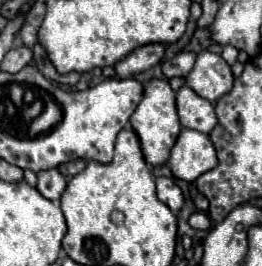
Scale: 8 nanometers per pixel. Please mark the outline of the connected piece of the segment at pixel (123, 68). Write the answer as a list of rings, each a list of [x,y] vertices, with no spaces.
[[[146,44],[146,46],[140,46],[140,48],[132,50],[122,60],[118,60],[114,64],[114,70],[116,70],[118,78],[136,76],[136,74],[156,66],[162,56],[164,56],[164,44]]]

